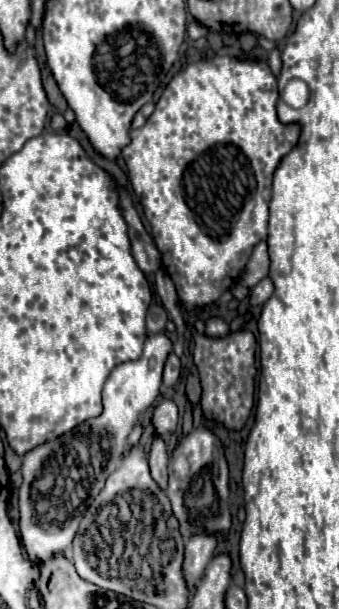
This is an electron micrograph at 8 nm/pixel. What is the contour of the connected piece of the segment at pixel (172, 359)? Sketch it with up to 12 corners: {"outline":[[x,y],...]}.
{"outline":[[172,353],[164,366],[162,383],[172,387],[180,378],[180,359]]}

